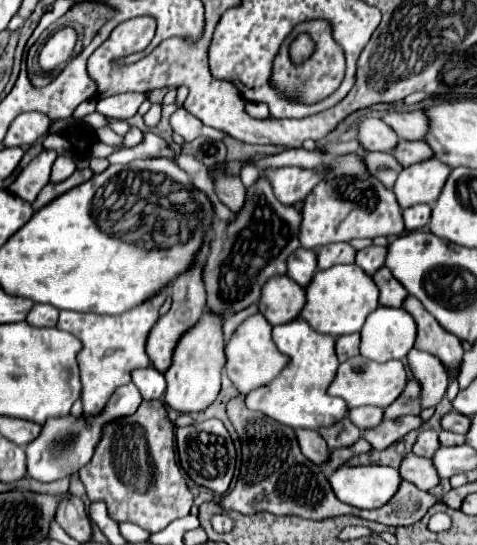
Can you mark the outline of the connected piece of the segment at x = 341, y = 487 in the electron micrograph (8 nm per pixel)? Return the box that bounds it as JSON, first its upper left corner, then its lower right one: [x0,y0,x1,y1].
[329,466,399,508]

